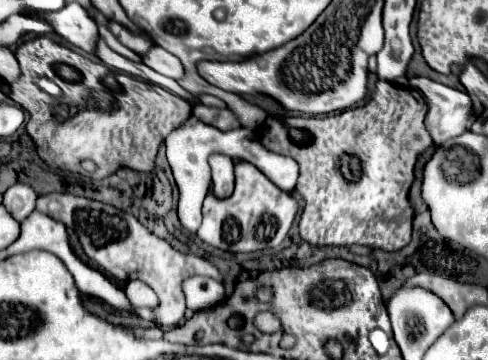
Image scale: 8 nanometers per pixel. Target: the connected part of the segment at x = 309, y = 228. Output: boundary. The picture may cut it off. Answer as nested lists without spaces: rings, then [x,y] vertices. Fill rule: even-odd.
[[[378,80],[372,98],[356,108],[348,108],[334,114],[311,117],[287,117],[282,120],[268,116],[258,132],[258,140],[272,152],[290,156],[300,166],[300,178],[296,190],[306,202],[298,228],[302,240],[314,246],[352,246],[362,244],[394,252],[404,248],[412,240],[414,208],[408,200],[410,186],[414,182],[414,168],[418,156],[432,146],[432,138],[424,128],[426,104],[416,90],[396,86],[392,82]],[[288,128],[298,128],[310,134],[310,142],[294,142]]]

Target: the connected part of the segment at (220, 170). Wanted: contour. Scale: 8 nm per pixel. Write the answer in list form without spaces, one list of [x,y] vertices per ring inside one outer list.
[[[212,154],[210,156],[210,168],[212,168],[212,190],[218,198],[228,198],[234,190],[234,172],[232,172],[232,158],[224,154]]]

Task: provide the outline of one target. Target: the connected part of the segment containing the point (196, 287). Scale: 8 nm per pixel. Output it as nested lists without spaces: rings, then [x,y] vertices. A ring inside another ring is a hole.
[[[208,276],[186,278],[182,290],[184,290],[184,296],[186,296],[186,306],[192,312],[212,308],[212,306],[224,302],[224,298],[226,298],[224,284],[218,282],[218,280],[208,278]]]

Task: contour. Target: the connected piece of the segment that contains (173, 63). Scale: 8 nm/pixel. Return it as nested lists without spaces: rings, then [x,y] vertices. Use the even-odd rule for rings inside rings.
[[[156,44],[148,50],[148,54],[142,54],[142,62],[146,66],[150,66],[152,70],[156,70],[156,72],[160,72],[164,76],[170,76],[174,80],[180,80],[184,76],[182,62],[174,54],[166,52],[164,48],[160,48]]]

